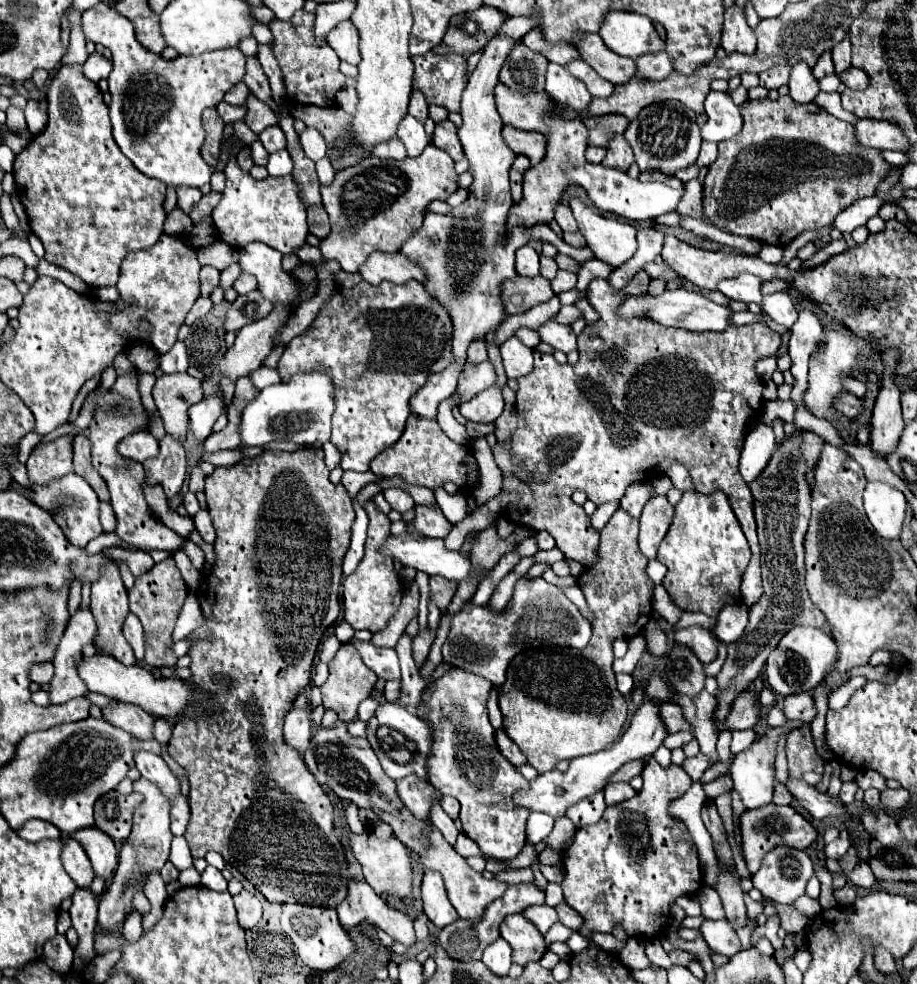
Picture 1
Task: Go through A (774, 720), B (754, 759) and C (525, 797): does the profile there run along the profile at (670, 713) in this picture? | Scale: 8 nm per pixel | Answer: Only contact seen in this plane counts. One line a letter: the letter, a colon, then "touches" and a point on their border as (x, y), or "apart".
A: apart
B: apart
C: touches (660, 718)

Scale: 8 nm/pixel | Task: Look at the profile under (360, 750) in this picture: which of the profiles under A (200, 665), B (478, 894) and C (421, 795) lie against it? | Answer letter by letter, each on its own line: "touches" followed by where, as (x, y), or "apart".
A: touches (312, 774)
B: touches (419, 841)
C: touches (404, 806)

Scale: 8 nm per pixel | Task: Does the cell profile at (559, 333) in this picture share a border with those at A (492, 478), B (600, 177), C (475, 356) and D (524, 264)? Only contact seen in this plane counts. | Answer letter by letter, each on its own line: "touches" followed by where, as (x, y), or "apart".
A: apart
B: apart
C: apart
D: apart

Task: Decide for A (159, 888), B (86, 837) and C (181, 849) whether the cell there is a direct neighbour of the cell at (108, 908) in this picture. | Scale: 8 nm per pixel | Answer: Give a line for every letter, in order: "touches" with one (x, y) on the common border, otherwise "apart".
A: touches (146, 876)
B: touches (115, 869)
C: touches (169, 847)

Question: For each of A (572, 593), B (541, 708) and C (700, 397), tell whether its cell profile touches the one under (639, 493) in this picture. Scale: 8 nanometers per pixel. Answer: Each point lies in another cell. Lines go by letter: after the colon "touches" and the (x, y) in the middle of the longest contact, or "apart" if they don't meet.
A: apart
B: touches (627, 513)
C: touches (630, 486)

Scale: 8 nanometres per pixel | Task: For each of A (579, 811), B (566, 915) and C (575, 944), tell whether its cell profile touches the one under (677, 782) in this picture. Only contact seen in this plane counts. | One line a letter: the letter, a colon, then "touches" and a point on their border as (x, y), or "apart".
A: touches (596, 822)
B: touches (577, 912)
C: touches (583, 935)

